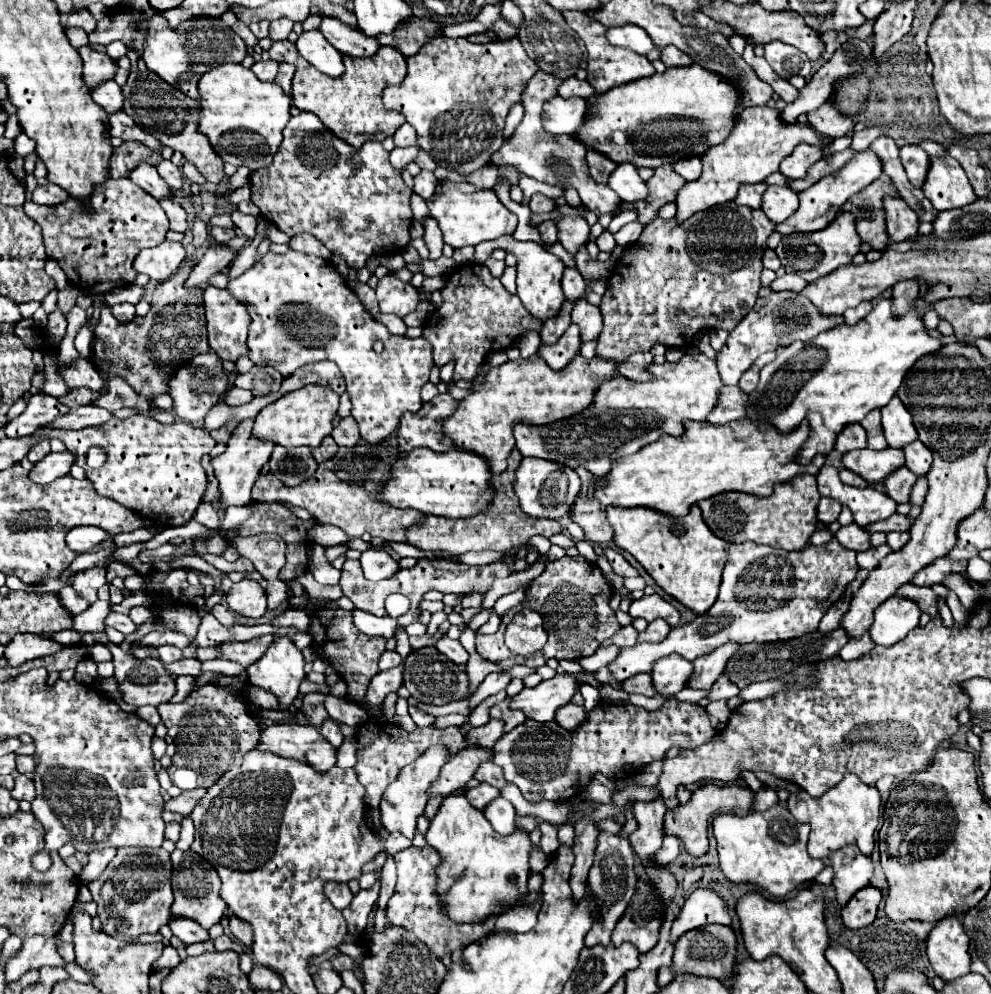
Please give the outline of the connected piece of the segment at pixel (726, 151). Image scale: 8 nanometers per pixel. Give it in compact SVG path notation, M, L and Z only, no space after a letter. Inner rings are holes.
M750 106L744 108L740 112L738 124L734 128L734 132L718 146L708 148L702 154L702 176L696 182L688 182L686 188L682 188L682 192L678 192L678 222L684 222L686 218L690 218L694 212L698 210L708 210L716 204L724 204L734 200L738 186L740 184L754 184L754 182L764 182L764 178L772 172L778 170L780 162L790 156L790 152L800 144L814 144L818 148L824 146L824 138L820 136L820 132L806 124L802 126L800 122L788 124L780 118L780 110L778 108L770 108L770 106Z

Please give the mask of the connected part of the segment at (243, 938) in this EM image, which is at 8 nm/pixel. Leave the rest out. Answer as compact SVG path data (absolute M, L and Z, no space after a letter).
M230 914L230 930L232 930L232 934L234 934L244 946L252 946L254 934L252 934L250 924L246 924L244 920L240 920L240 918L236 918L234 914Z

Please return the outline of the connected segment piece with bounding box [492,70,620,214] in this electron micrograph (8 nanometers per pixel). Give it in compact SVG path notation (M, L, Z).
M538 70L524 94L522 94L522 104L524 104L524 120L516 126L514 134L502 144L502 148L498 152L492 154L492 164L494 166L512 166L516 168L520 174L526 174L534 180L546 182L550 186L560 186L560 188L574 188L580 198L582 204L596 212L596 214L612 214L616 210L616 206L620 204L618 196L614 196L614 192L610 192L610 188L606 188L604 184L594 182L594 178L588 172L588 164L586 164L586 144L582 144L576 136L554 136L548 134L542 126L542 106L558 92L558 86L562 84L562 78L548 74L544 70Z

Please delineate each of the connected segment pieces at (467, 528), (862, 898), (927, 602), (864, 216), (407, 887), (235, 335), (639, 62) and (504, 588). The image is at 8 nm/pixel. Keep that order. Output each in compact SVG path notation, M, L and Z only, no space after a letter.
M514 448L508 456L508 468L494 476L494 484L498 484L498 496L494 496L494 504L490 506L490 512L482 512L482 516L472 518L442 518L442 516L426 516L422 524L416 528L410 528L406 542L422 548L422 550L446 550L452 554L464 554L468 550L510 550L514 546L526 546L532 536L544 536L550 538L552 534L562 532L562 526L554 520L546 518L530 518L526 512L522 512L518 496L514 492L514 480L516 480L516 468L520 466L522 454Z
M866 886L858 890L850 902L842 908L842 920L846 928L864 928L874 922L878 904L882 900L882 892L874 886Z
M904 584L898 592L898 596L908 596L912 598L914 602L918 602L918 606L922 608L922 612L930 614L932 618L938 618L940 616L940 610L938 610L938 596L932 588L920 588L916 584Z
M882 174L864 190L860 190L842 208L856 216L858 234L862 242L868 242L876 250L884 250L888 246L888 234L886 234L886 222L884 222L884 210L882 210L884 194L898 196L896 188L892 186L892 180L886 174Z
M410 846L410 848L398 852L398 854L394 856L394 862L396 862L396 868L398 868L398 884L396 884L394 896L388 900L388 920L390 920L390 924L402 926L404 930L412 932L412 934L414 934L420 942L424 942L424 944L430 948L430 952L432 952L434 956L438 956L438 958L442 958L444 954L450 954L450 952L454 952L454 950L464 950L470 942L476 942L478 938L490 934L490 932L494 930L494 924L496 924L498 916L504 914L504 912L496 912L496 914L490 914L488 918L484 918L482 922L470 922L470 924L458 924L458 922L454 922L454 920L448 916L446 908L442 908L440 894L436 892L436 880L438 880L438 878L436 878L436 868L438 868L438 864L442 862L442 858L440 858L440 854L438 854L434 848L430 848L430 846L428 846L428 848L414 848L414 846Z
M204 288L206 330L210 348L226 360L236 362L238 356L248 354L246 336L250 326L250 314L244 304L234 300L226 288Z
M570 10L562 12L562 18L566 20L566 24L586 44L586 50L588 50L588 66L586 66L588 82L592 84L592 88L598 94L604 94L604 92L608 92L614 86L620 86L620 84L626 84L626 82L632 82L632 80L638 80L638 78L654 74L654 66L648 62L646 56L640 56L636 52L628 52L626 48L614 48L612 44L608 44L608 40L606 40L606 26L602 26L598 20L588 18L584 12L570 12Z
M540 558L540 560L536 560L532 566L528 566L526 570L520 570L520 572L514 572L512 576L508 576L508 578L496 580L496 582L492 584L490 592L486 592L486 598L484 598L484 602L482 602L480 608L492 608L494 602L496 602L500 596L510 594L510 592L516 592L516 590L520 590L520 588L526 588L532 580L536 580L536 578L544 572L546 564L548 564L548 558Z

